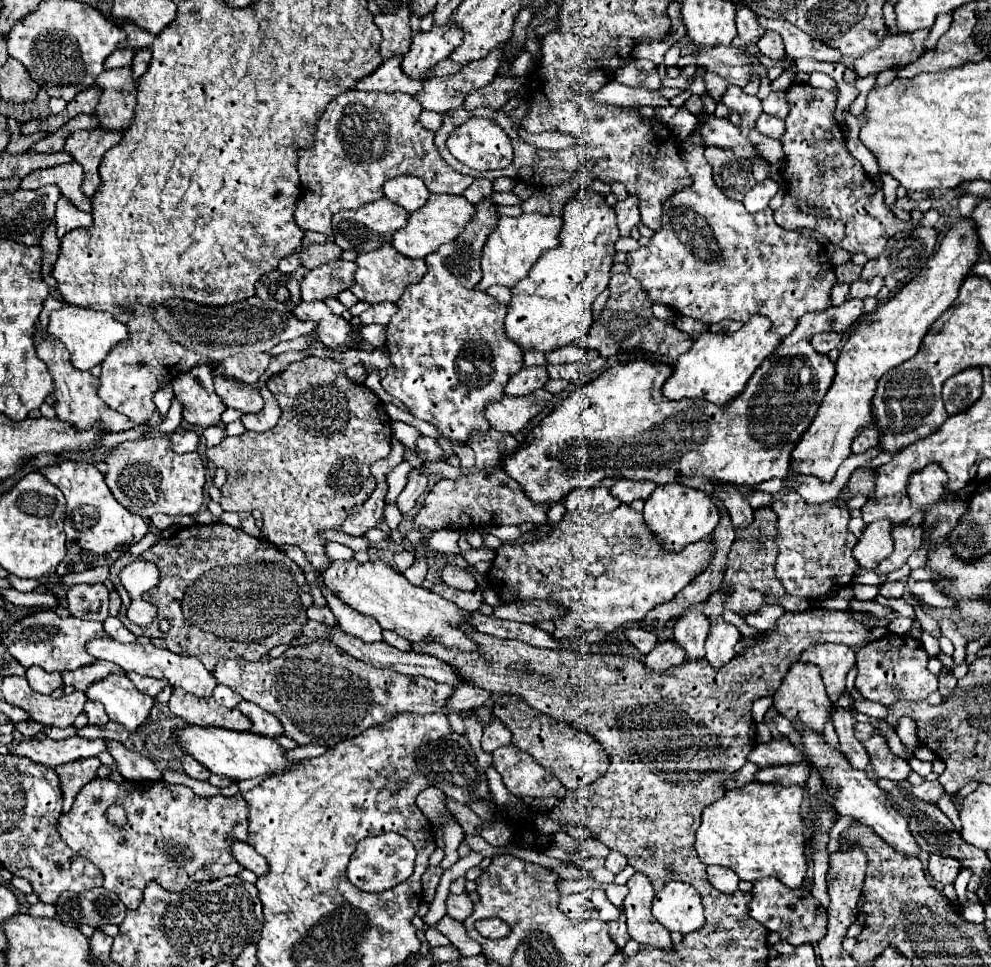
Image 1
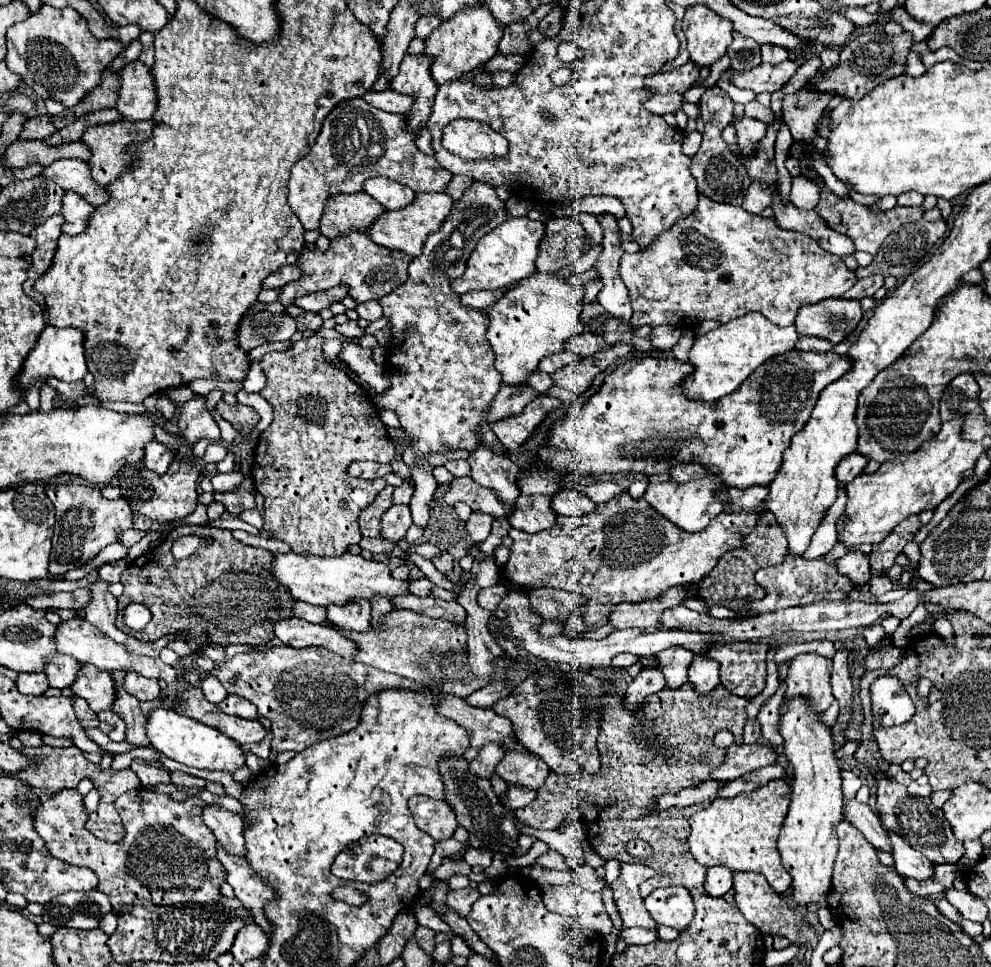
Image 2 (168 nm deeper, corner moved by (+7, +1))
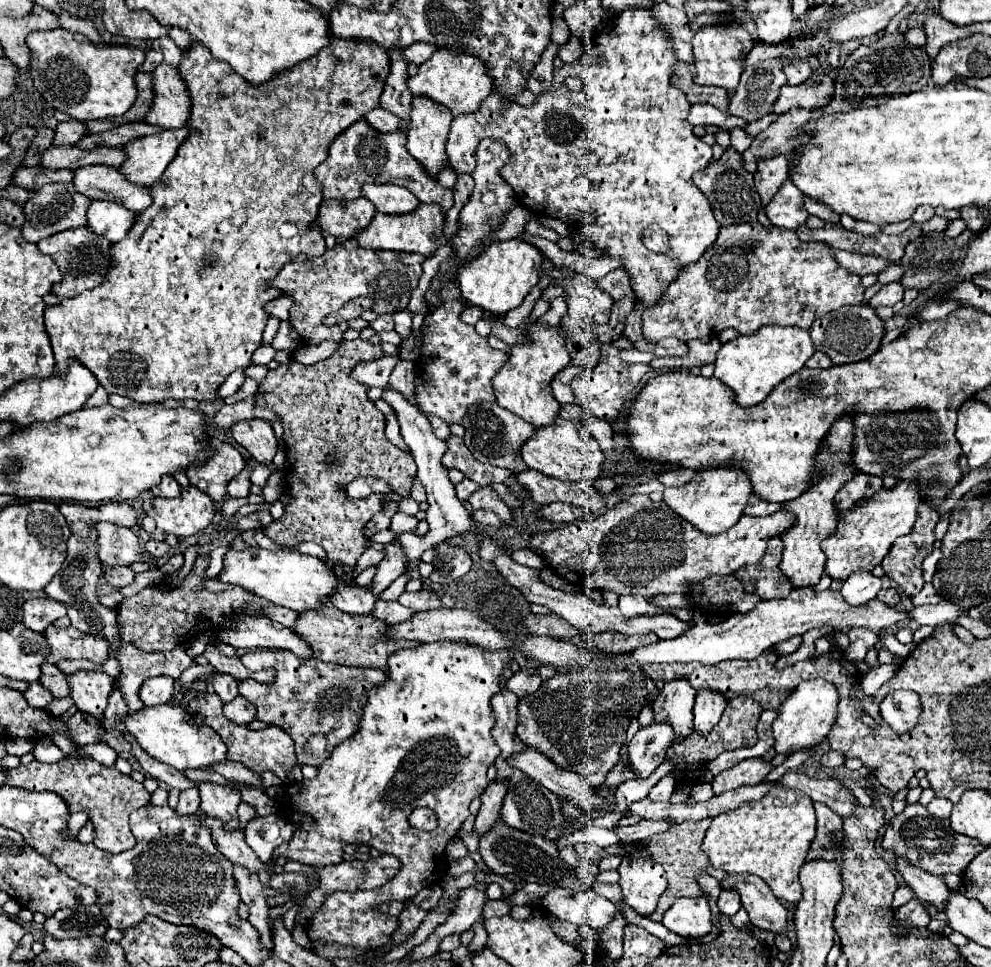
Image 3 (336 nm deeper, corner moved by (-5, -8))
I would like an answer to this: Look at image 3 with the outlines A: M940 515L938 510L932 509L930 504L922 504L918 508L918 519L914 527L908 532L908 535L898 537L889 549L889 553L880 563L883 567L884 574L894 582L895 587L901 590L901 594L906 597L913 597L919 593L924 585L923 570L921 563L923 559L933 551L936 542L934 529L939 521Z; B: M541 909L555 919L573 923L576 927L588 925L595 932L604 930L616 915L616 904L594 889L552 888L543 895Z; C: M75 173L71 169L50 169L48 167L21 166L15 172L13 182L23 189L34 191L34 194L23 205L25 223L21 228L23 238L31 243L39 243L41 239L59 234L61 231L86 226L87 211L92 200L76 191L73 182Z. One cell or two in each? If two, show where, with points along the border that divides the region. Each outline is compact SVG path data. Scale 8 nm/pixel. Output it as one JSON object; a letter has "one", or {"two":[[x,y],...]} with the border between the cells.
{"A":"one","B":"one","C":{"two":[[71,183],[50,182],[40,186],[34,192]]}}

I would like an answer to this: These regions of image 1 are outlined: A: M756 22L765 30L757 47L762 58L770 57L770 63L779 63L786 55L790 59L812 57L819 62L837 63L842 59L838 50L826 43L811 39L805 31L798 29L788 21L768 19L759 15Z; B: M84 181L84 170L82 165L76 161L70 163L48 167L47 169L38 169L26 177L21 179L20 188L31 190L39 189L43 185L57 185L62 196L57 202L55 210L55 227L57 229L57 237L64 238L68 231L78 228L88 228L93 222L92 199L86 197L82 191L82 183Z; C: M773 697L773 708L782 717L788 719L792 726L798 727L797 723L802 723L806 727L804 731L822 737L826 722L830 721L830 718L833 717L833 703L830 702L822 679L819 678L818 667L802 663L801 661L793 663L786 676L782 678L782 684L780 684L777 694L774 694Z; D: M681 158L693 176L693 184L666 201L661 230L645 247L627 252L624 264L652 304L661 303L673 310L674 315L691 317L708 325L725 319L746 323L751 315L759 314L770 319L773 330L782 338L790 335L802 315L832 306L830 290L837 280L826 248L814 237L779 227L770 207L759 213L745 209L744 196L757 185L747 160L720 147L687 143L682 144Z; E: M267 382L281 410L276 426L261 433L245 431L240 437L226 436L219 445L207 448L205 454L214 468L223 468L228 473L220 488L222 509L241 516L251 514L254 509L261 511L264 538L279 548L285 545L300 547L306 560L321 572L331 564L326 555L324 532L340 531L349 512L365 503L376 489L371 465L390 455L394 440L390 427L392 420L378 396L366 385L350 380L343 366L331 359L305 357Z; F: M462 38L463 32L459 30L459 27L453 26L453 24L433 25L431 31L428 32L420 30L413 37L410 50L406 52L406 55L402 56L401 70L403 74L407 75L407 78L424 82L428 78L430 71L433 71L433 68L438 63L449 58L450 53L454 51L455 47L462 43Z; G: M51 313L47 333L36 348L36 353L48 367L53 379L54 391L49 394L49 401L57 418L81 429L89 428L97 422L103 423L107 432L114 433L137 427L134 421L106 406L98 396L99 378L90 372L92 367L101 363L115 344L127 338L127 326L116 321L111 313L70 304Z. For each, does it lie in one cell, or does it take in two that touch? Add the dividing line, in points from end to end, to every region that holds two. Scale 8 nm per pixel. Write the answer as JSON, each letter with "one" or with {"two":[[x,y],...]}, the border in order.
{"A":{"two":[[765,30],[776,33],[782,39],[785,54]]},"B":{"two":[[62,196],[65,196],[79,208],[91,213]]},"C":"one","D":{"two":[[705,147],[703,156],[709,165],[713,182],[727,197],[742,202]]},"E":"one","F":"one","G":{"two":[[46,334],[51,341],[56,341],[66,351],[69,362],[75,369],[89,371]]}}

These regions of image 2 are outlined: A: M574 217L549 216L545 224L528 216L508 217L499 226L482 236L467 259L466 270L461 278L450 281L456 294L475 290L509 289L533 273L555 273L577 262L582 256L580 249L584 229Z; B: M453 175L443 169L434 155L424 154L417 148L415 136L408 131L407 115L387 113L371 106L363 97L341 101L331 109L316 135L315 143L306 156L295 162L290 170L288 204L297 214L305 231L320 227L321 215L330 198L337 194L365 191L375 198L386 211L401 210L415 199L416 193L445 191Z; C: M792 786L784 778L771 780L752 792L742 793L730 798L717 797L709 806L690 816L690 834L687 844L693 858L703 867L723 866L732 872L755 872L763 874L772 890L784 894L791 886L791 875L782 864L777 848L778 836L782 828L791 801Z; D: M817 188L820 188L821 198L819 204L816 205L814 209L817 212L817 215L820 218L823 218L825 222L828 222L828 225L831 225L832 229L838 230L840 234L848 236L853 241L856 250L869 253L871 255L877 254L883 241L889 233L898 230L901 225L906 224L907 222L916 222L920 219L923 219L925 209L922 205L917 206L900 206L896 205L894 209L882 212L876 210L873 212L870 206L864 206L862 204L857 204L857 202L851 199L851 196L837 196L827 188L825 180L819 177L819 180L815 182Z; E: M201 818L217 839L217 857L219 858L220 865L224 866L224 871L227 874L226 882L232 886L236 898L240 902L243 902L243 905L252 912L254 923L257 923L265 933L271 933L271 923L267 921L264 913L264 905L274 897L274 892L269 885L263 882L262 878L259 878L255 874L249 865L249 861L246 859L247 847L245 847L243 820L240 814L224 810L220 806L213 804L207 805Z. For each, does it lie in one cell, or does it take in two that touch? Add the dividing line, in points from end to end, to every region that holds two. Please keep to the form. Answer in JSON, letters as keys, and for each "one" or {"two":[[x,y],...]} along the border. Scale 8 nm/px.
{"A":{"two":[[545,224],[544,234],[539,242],[535,261],[535,269],[537,271]]},"B":{"two":[[363,190],[362,184],[369,177],[381,176],[399,181],[410,187],[415,193]]},"C":"one","D":"one","E":{"two":[[218,845],[231,854],[241,854],[245,857]]}}

